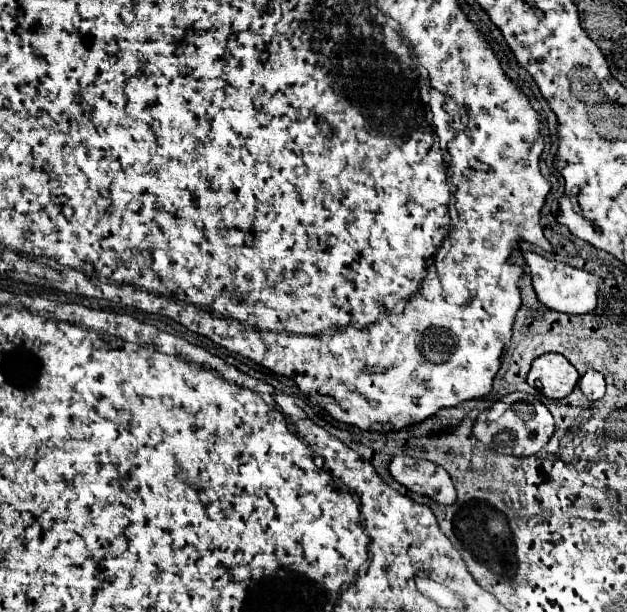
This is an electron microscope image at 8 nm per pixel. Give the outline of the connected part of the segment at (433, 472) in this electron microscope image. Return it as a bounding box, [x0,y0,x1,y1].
[389,455,457,505]

